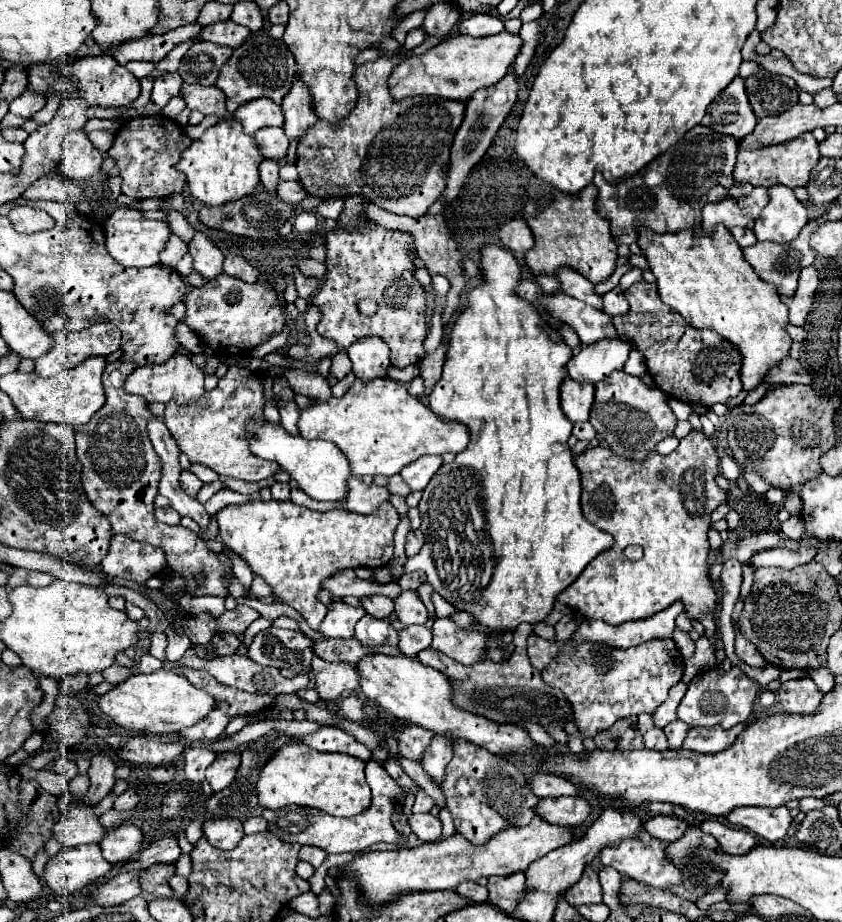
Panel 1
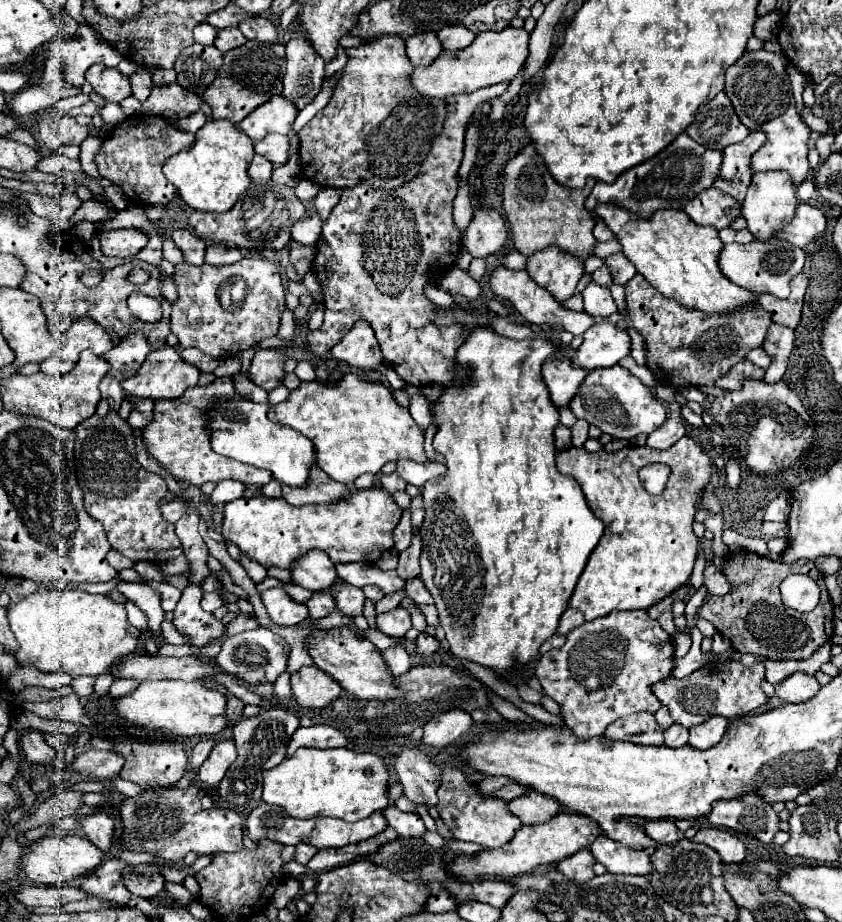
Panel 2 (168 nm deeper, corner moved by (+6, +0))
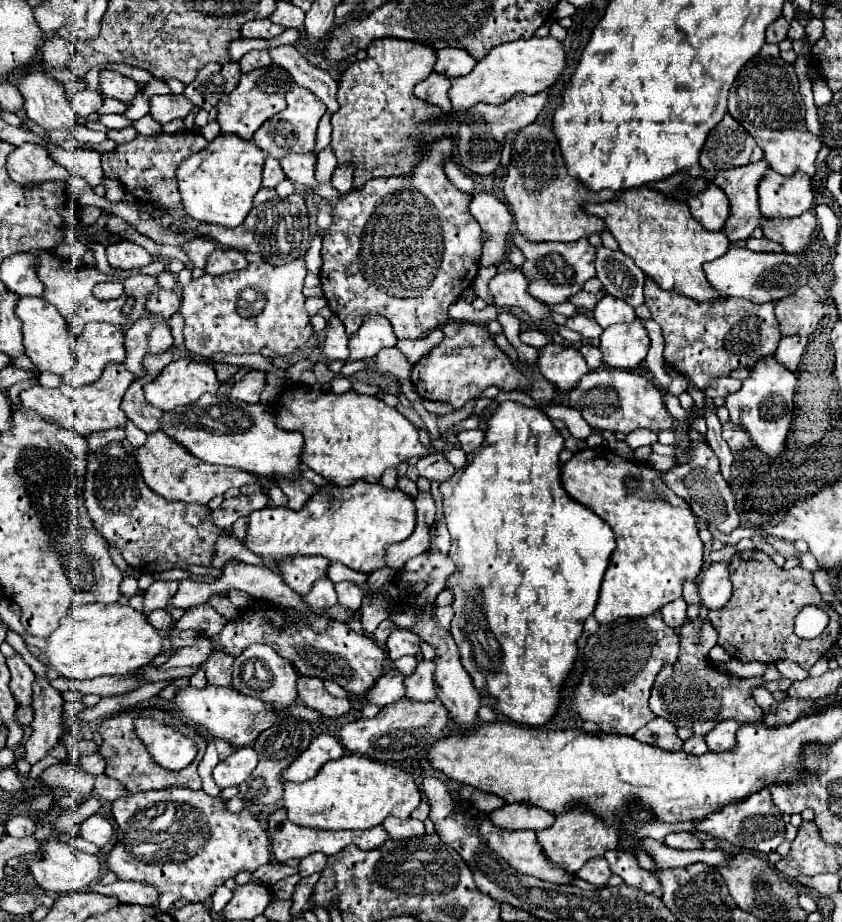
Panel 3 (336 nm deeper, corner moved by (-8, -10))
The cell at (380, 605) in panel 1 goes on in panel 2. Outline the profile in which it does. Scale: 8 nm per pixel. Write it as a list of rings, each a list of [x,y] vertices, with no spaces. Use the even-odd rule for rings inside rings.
[[[336,579],[336,585],[340,587],[338,589],[338,595],[336,595],[336,605],[338,609],[348,615],[348,617],[356,617],[356,615],[362,615],[364,611],[364,603],[366,603],[366,597],[364,597],[364,591],[360,587],[354,587],[350,583],[344,583],[340,579]]]

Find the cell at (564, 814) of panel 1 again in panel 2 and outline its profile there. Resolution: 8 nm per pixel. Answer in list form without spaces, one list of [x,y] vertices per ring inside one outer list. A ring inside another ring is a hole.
[[[530,791],[524,797],[516,797],[508,807],[524,825],[538,825],[542,821],[550,821],[562,811],[562,805],[556,799],[550,799],[544,793]]]

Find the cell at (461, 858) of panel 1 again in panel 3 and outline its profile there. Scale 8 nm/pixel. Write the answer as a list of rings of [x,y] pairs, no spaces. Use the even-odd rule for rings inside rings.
[[[570,807],[570,811],[562,811],[562,815],[554,815],[554,819],[556,821],[552,827],[538,831],[538,841],[542,843],[548,859],[564,865],[572,873],[576,873],[588,859],[604,857],[608,849],[616,849],[622,835],[620,821],[606,825],[604,819],[594,815],[594,811],[590,811],[588,807]]]

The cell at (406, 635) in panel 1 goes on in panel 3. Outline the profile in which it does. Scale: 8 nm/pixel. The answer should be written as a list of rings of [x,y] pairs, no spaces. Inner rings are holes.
[[[392,669],[390,673],[382,675],[378,683],[370,689],[370,695],[366,695],[366,701],[376,707],[386,707],[396,703],[398,699],[404,697],[404,677],[398,669]]]

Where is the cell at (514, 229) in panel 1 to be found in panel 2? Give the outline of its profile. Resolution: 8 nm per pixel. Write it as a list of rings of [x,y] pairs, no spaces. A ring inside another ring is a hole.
[[[480,207],[468,225],[462,243],[472,257],[486,257],[504,249],[508,239],[510,233],[504,217],[498,211],[486,211]]]

